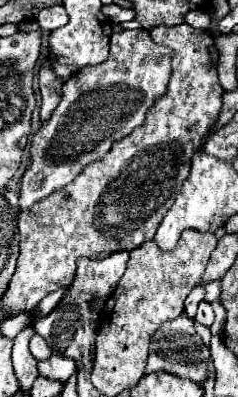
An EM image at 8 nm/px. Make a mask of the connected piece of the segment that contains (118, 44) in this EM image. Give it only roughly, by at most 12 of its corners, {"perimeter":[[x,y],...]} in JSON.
{"perimeter":[[112,33],[36,131],[20,211],[142,123],[172,51]]}

